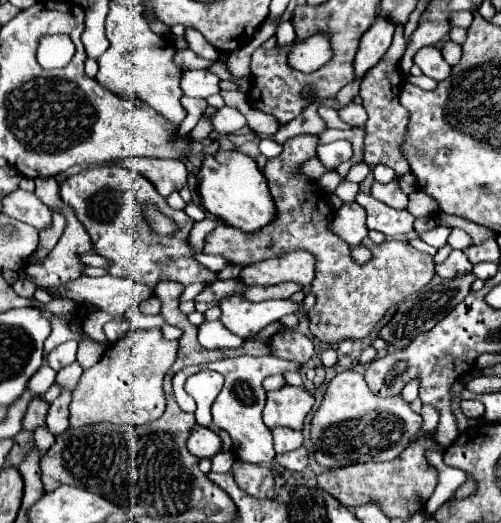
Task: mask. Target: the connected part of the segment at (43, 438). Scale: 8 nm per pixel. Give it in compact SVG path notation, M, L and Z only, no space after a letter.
M47 427L35 429L33 437L35 437L35 445L37 445L37 449L41 451L41 455L45 455L45 453L49 451L49 447L53 445L53 441L55 441L55 437L53 437L53 435L47 431Z

